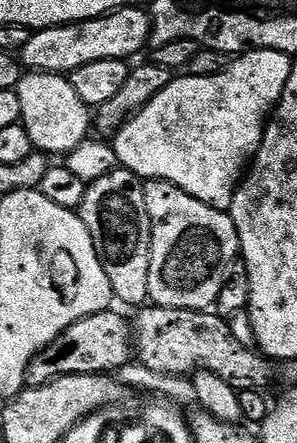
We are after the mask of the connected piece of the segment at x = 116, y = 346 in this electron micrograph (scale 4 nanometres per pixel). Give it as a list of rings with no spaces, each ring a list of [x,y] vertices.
[[[105,310],[84,317],[69,326],[60,337],[46,345],[32,359],[26,370],[25,385],[30,388],[46,386],[60,376],[99,376],[116,374],[134,360],[134,328],[124,316]]]

